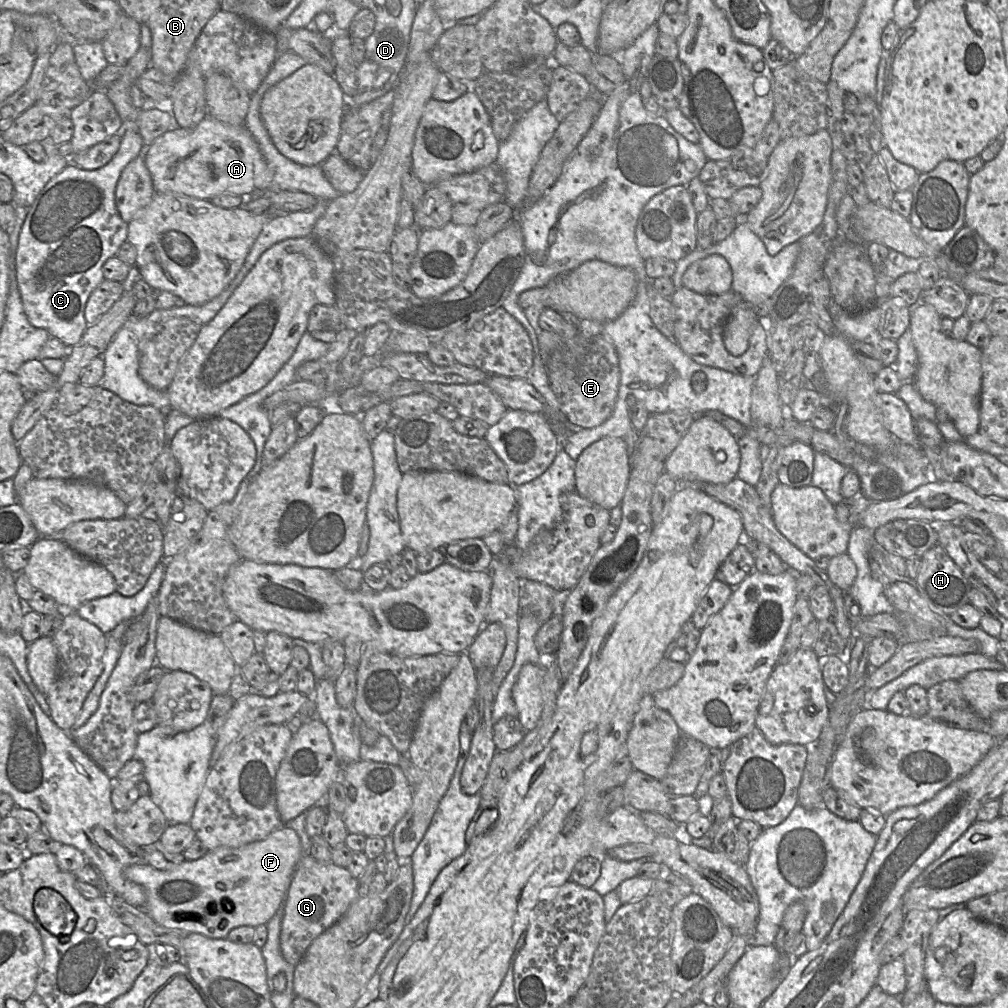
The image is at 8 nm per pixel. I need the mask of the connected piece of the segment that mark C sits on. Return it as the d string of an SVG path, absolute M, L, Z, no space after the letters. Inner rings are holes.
M137 122L125 123L123 132L118 133L121 136L121 143L119 150L114 157L103 167L95 170L86 170L76 165L68 165L56 176L54 176L38 194L34 202L30 205L27 215L23 221L21 231L19 234L18 245L13 255L13 270L19 289L21 301L23 304L24 312L34 327L47 330L52 337L61 340L68 346L73 346L78 343L83 333L88 327L85 320L85 307L91 293L99 286L105 279L103 276L102 267L104 263L112 257L115 257L119 248L128 238L128 223L121 218L115 201L115 190L124 168L136 157L143 154L146 149L142 137L138 130Z

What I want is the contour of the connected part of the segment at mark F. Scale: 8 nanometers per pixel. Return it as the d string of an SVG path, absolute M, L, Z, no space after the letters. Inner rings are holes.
M282 826L262 840L237 848L220 846L197 860L185 860L172 870L158 870L147 863L132 864L124 869L124 876L145 889L147 900L143 909L157 924L183 934L197 933L212 939L225 939L236 927L266 925L285 902L293 874L304 854L297 833Z

